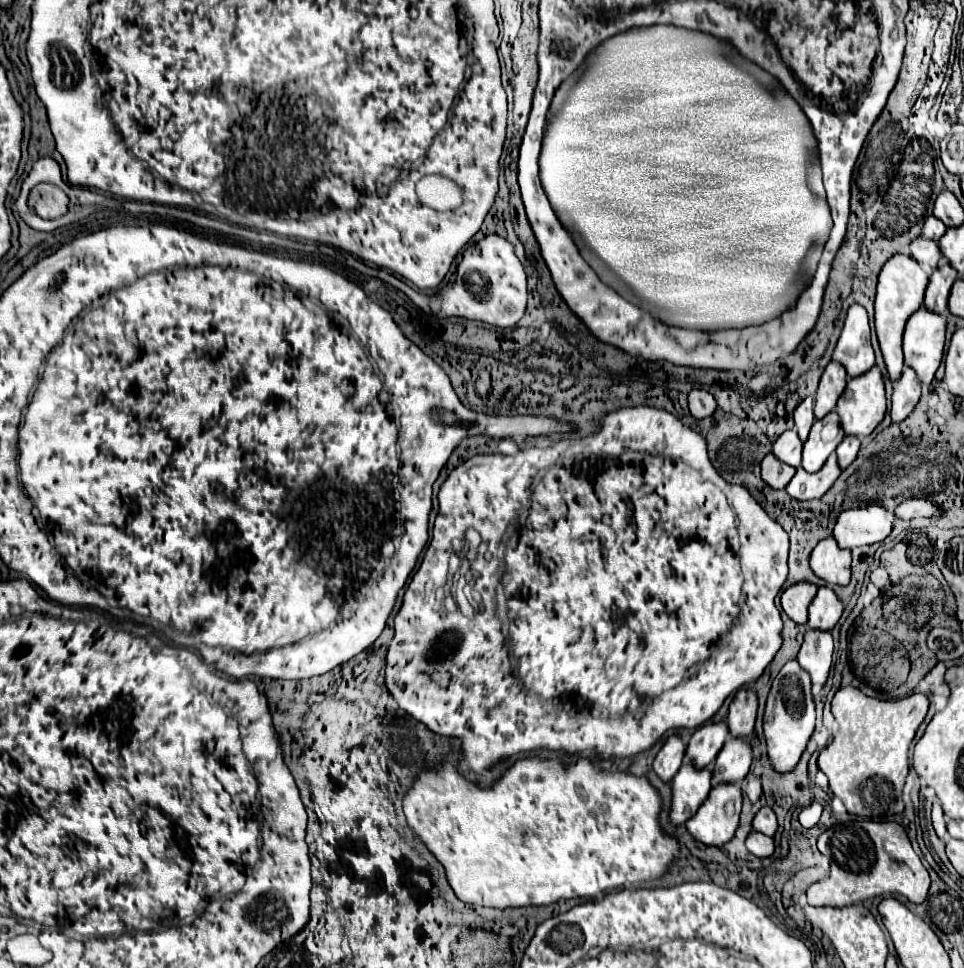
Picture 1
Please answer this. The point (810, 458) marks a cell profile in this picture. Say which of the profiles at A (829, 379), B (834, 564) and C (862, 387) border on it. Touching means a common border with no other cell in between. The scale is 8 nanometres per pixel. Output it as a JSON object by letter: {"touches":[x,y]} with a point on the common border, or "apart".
{"A":{"touches":[825,415]},"B":"apart","C":{"touches":[839,423]}}

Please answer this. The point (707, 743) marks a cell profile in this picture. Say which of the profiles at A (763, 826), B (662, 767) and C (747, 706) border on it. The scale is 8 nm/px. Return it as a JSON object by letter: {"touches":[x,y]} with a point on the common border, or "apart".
{"A":"apart","B":{"touches":[685,753]},"C":{"touches":[727,728]}}

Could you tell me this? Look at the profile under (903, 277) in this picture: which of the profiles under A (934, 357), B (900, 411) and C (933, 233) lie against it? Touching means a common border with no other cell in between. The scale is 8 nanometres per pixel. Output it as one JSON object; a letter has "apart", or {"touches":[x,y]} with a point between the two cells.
{"A":{"touches":[903,333]},"B":{"touches":[900,374]},"C":"apart"}

